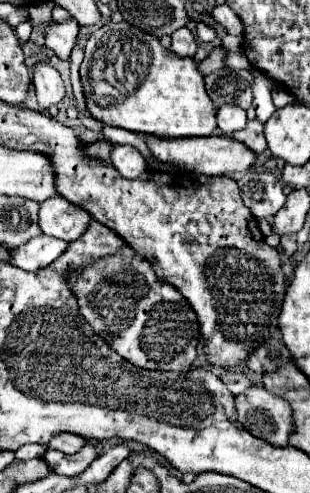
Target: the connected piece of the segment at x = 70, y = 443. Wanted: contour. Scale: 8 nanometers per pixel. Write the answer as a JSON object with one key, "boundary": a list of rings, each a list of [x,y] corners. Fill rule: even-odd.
{"boundary":[[[60,433],[60,435],[52,437],[48,447],[50,449],[58,449],[62,453],[76,453],[76,451],[80,451],[86,445],[86,441],[88,439],[84,439],[80,435],[74,435],[74,433]]]}

